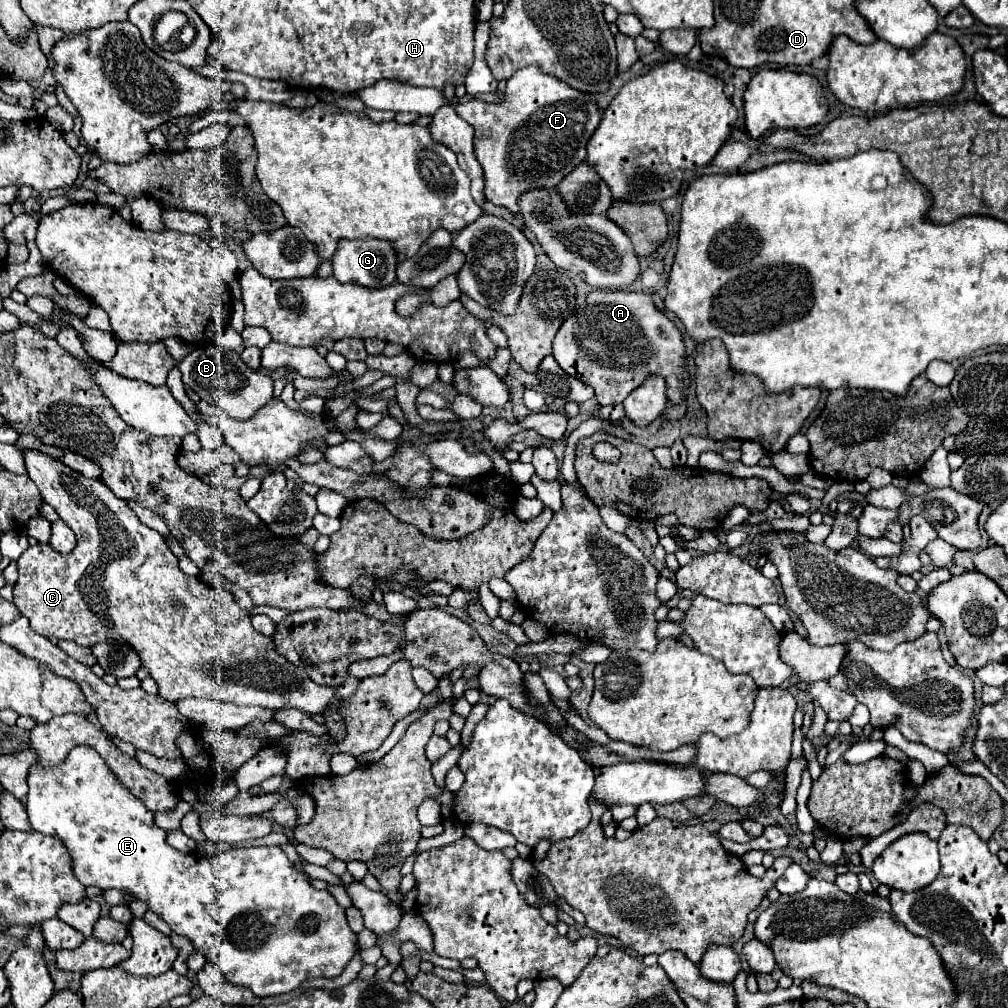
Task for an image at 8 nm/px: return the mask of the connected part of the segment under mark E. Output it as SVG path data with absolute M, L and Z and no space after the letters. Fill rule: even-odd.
M75 746L67 758L57 764L57 766L41 766L41 764L33 764L27 772L27 782L29 782L29 794L27 794L27 814L29 814L29 822L33 826L33 830L41 832L41 834L49 834L55 836L59 840L63 840L67 854L73 862L73 874L75 878L87 888L87 886L97 886L101 890L105 888L115 888L115 890L123 890L127 894L131 894L135 900L143 900L147 902L149 910L155 912L157 916L161 916L169 928L187 938L193 948L197 952L201 952L207 962L215 964L221 968L221 972L225 974L225 978L231 984L239 984L239 986L247 986L253 994L257 996L273 996L273 994L283 994L283 992L291 992L293 988L297 988L303 980L311 980L311 978L335 978L343 972L343 968L347 966L347 962L353 958L353 954L357 952L355 948L355 934L351 932L347 918L345 918L345 908L337 904L337 900L327 892L327 890L315 890L309 882L309 876L301 870L297 870L287 854L279 848L279 846L257 846L257 848L237 848L237 850L227 850L214 856L185 854L175 850L173 846L167 844L167 832L163 828L159 828L155 824L153 812L147 810L147 806L143 806L143 802L139 802L139 798L131 796L129 790L125 790L125 786L115 780L115 776L107 770L105 762L99 758L99 754L95 754L95 750L91 746Z

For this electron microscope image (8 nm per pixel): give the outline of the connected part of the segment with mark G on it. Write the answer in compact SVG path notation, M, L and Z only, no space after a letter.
M363 238L363 240L339 240L335 256L331 258L333 276L337 282L359 284L365 288L383 288L395 282L395 266L397 266L397 252L391 242L377 240L377 238Z

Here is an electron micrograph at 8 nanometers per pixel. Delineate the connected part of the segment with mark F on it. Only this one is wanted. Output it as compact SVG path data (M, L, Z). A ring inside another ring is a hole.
M537 64L517 70L507 80L507 102L467 102L457 108L457 114L475 128L475 156L485 172L487 200L509 208L517 216L517 196L531 188L555 188L577 164L587 158L587 142L601 122L601 112L593 94L579 92L557 76L545 74Z

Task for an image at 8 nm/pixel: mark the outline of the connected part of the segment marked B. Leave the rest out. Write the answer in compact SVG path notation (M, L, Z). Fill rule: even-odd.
M219 346L195 348L179 362L179 370L185 386L189 386L199 398L209 398L213 406L237 420L251 420L273 398L273 378L261 370L251 370L245 366L235 350Z

